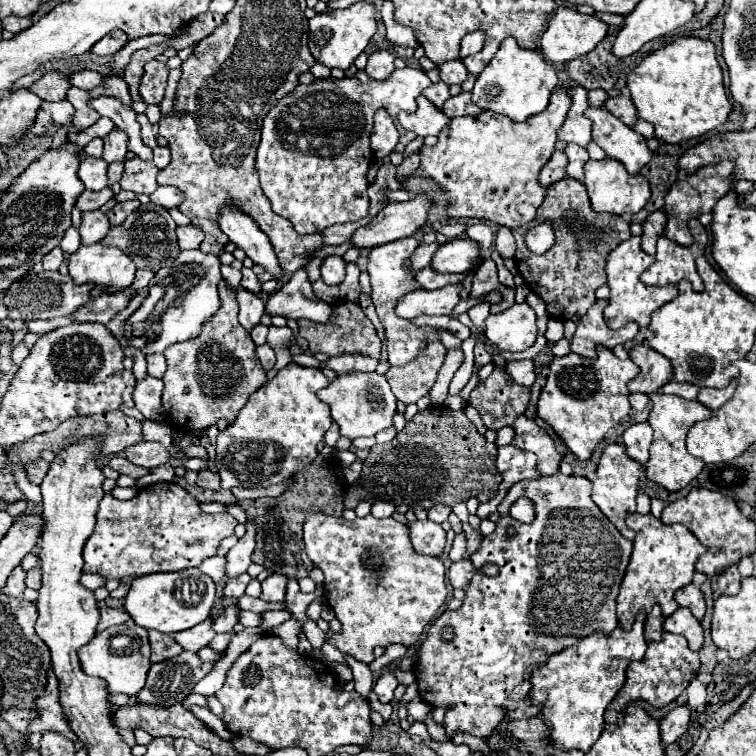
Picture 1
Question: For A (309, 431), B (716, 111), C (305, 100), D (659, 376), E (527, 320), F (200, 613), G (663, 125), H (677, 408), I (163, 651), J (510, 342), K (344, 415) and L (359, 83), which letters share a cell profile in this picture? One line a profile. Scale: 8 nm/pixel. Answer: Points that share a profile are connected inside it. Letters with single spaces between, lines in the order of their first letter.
A
B G
C L
D
E J
F
H
I
K

